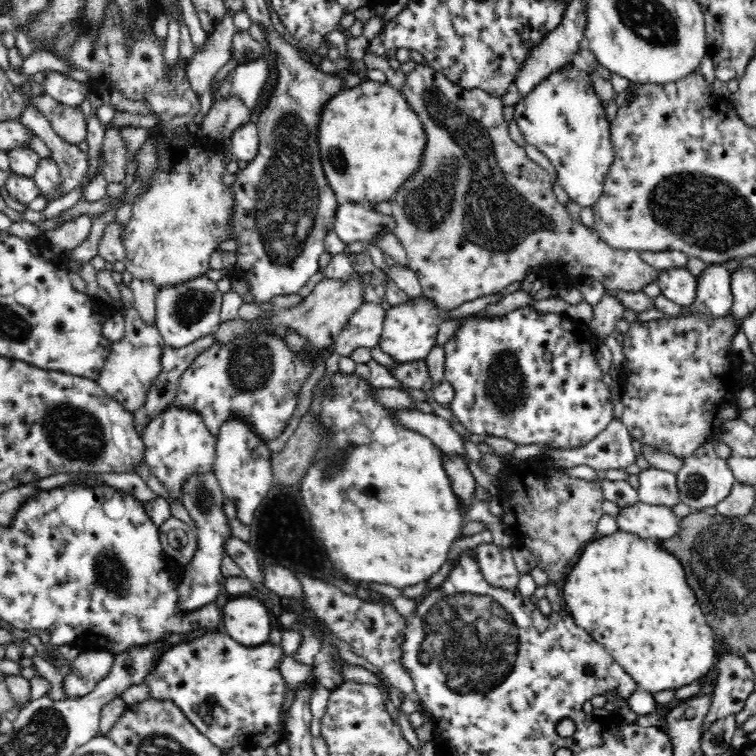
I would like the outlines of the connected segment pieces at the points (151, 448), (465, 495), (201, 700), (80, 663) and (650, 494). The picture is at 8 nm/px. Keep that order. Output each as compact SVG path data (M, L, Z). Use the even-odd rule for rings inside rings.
M172 404L165 408L145 426L142 439L146 463L166 490L177 498L181 482L188 475L209 471L214 466L215 436L208 429L204 417L190 407Z
M445 454L444 455L444 472L451 480L452 492L456 495L459 502L459 509L461 510L461 516L468 514L473 503L477 501L476 478L470 472L467 466L467 460L461 456L461 454Z
M218 631L195 638L166 649L148 669L140 685L146 686L148 699L158 702L168 702L177 706L182 714L204 735L212 744L221 749L232 749L234 745L247 751L254 748L264 748L278 744L287 738L285 722L279 722L279 712L282 705L291 703L293 690L285 690L284 681L280 676L281 650L279 645L267 642L256 646L246 646L236 642L228 634ZM211 712L214 721L211 725L202 723L200 716Z
M103 649L80 650L77 658L70 663L71 670L63 678L63 688L71 698L90 694L98 682L102 682L112 668L114 655Z
M654 467L642 470L633 482L637 489L639 502L669 507L681 503L677 477L668 471Z

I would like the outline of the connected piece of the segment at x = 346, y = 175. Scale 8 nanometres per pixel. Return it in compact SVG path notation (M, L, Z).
M365 81L336 94L326 106L320 122L320 158L325 177L332 187L340 205L346 202L370 204L388 202L402 190L408 180L420 170L426 133L416 110L406 101L406 97L393 87L378 81Z

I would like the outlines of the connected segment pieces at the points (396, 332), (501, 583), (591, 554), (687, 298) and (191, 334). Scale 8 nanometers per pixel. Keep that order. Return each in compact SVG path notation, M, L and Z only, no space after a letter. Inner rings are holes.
M516 280L516 282L512 282L512 284L504 287L500 292L485 294L480 296L480 298L476 298L476 300L472 300L472 302L464 302L462 306L452 308L448 312L440 309L427 296L409 297L407 301L392 305L388 310L385 310L386 314L384 314L384 324L379 346L384 353L390 355L398 364L422 361L435 348L437 333L445 320L457 320L468 316L468 314L480 314L482 310L490 305L495 305L500 299L505 298L506 295L521 289L521 283L522 280Z
M479 544L474 548L480 570L490 585L501 589L516 589L520 572L514 565L510 549L489 544Z
M618 528L614 534L597 537L588 548L581 551L580 560L570 567L572 572L566 574L564 588L562 588L562 596L566 600L566 608L568 612L574 616L576 625L580 624L584 630L588 630L590 635L594 637L596 642L600 642L602 646L606 646L606 650L614 656L614 660L626 670L626 674L630 674L630 678L634 680L638 688L644 689L650 694L654 692L664 692L664 690L680 690L693 682L706 681L706 674L710 672L710 668L715 665L716 659L716 635L715 630L708 624L708 619L705 617L704 611L698 604L698 598L694 594L694 590L688 586L686 578L684 578L684 568L681 562L672 556L668 551L664 550L661 544L653 539L640 538L638 534L624 529Z
M674 267L659 271L655 283L660 287L661 294L678 306L690 306L696 296L696 276L685 267Z
M206 273L196 275L187 281L180 281L175 286L156 287L155 312L156 331L167 346L180 349L196 340L213 334L221 324L221 306L223 293L218 284Z

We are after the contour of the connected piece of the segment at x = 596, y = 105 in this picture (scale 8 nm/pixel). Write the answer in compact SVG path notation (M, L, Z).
M584 65L566 66L546 77L514 105L514 121L527 144L535 146L550 160L556 169L559 185L569 200L582 209L591 208L598 202L605 174L613 159L610 123L589 77Z

